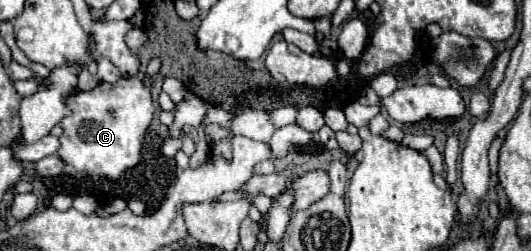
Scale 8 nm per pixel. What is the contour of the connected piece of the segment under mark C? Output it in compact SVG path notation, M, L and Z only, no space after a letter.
M151 58L147 64L143 80L121 78L115 84L99 82L89 92L75 92L67 98L67 106L71 108L71 116L63 118L63 136L61 148L57 154L65 164L71 164L79 172L97 174L107 178L119 178L125 170L133 168L141 158L141 144L145 132L153 120L155 106L151 102L151 76L161 68L159 58Z

